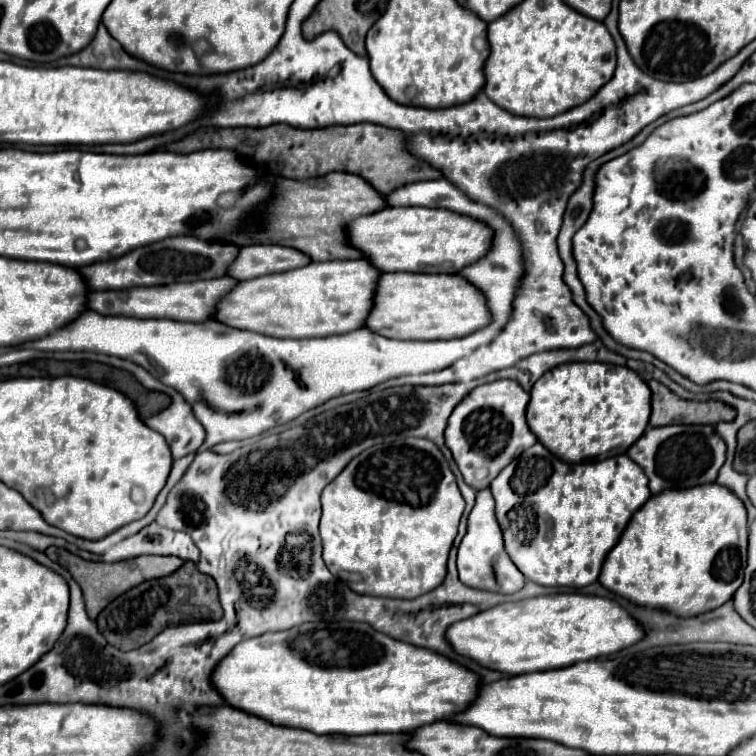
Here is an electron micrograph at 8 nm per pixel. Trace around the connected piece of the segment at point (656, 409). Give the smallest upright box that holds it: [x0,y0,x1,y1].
[651,380,735,426]

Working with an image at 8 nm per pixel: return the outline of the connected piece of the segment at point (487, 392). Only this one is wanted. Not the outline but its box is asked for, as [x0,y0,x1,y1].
[445,380,537,490]

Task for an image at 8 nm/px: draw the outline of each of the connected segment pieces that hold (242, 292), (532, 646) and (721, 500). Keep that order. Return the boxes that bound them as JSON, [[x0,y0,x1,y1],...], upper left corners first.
[[213,258,379,338],[445,594,645,676],[599,484,747,618]]

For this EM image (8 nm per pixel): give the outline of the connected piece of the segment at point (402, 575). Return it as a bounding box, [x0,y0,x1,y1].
[319,438,465,600]

